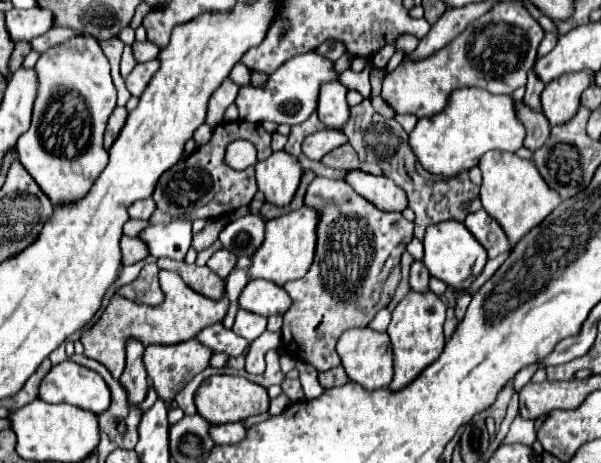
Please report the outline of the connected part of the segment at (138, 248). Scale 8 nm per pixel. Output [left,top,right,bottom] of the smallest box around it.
[120,236,148,266]

